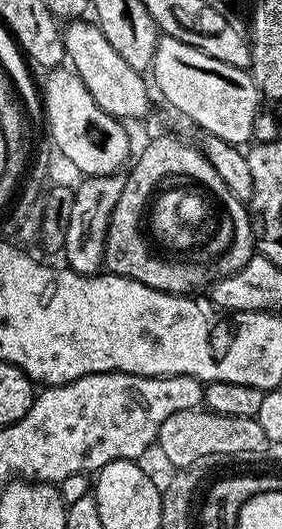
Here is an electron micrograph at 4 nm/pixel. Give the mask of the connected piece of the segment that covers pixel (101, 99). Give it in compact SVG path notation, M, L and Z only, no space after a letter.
M71 20L63 30L63 49L72 70L89 88L89 96L97 100L97 104L106 112L120 120L127 118L143 118L151 106L151 98L147 95L147 86L143 83L144 75L140 71L129 68L109 40L99 31L98 25L87 20Z

